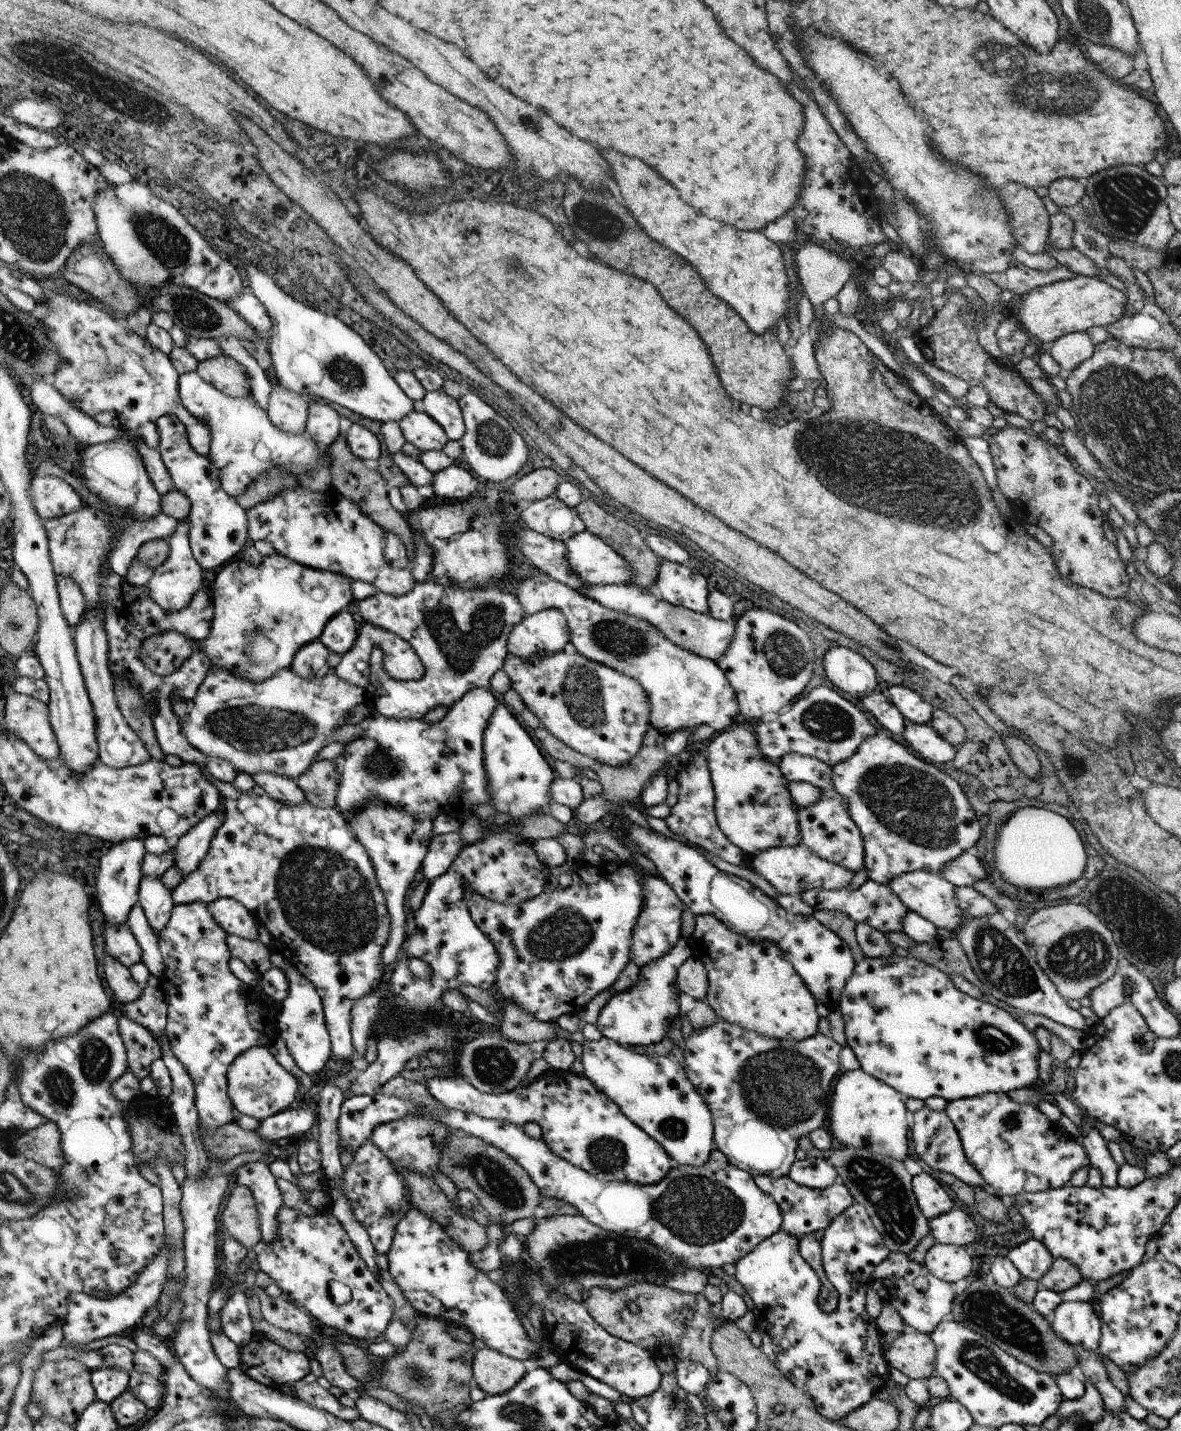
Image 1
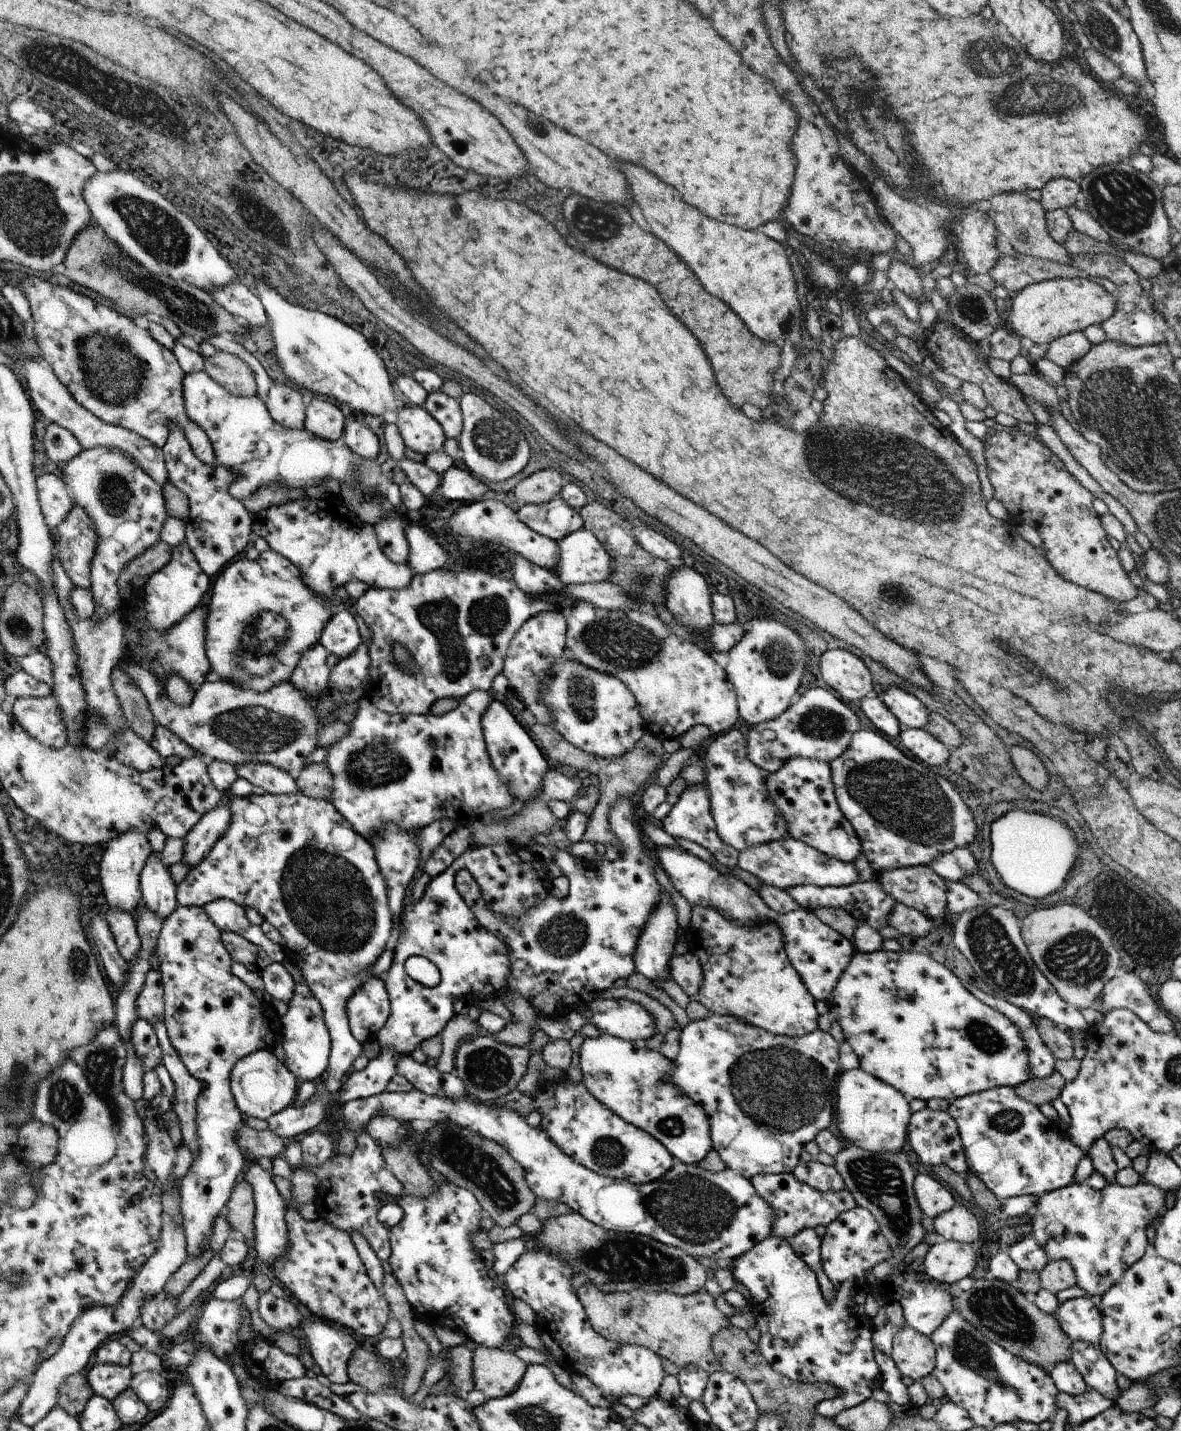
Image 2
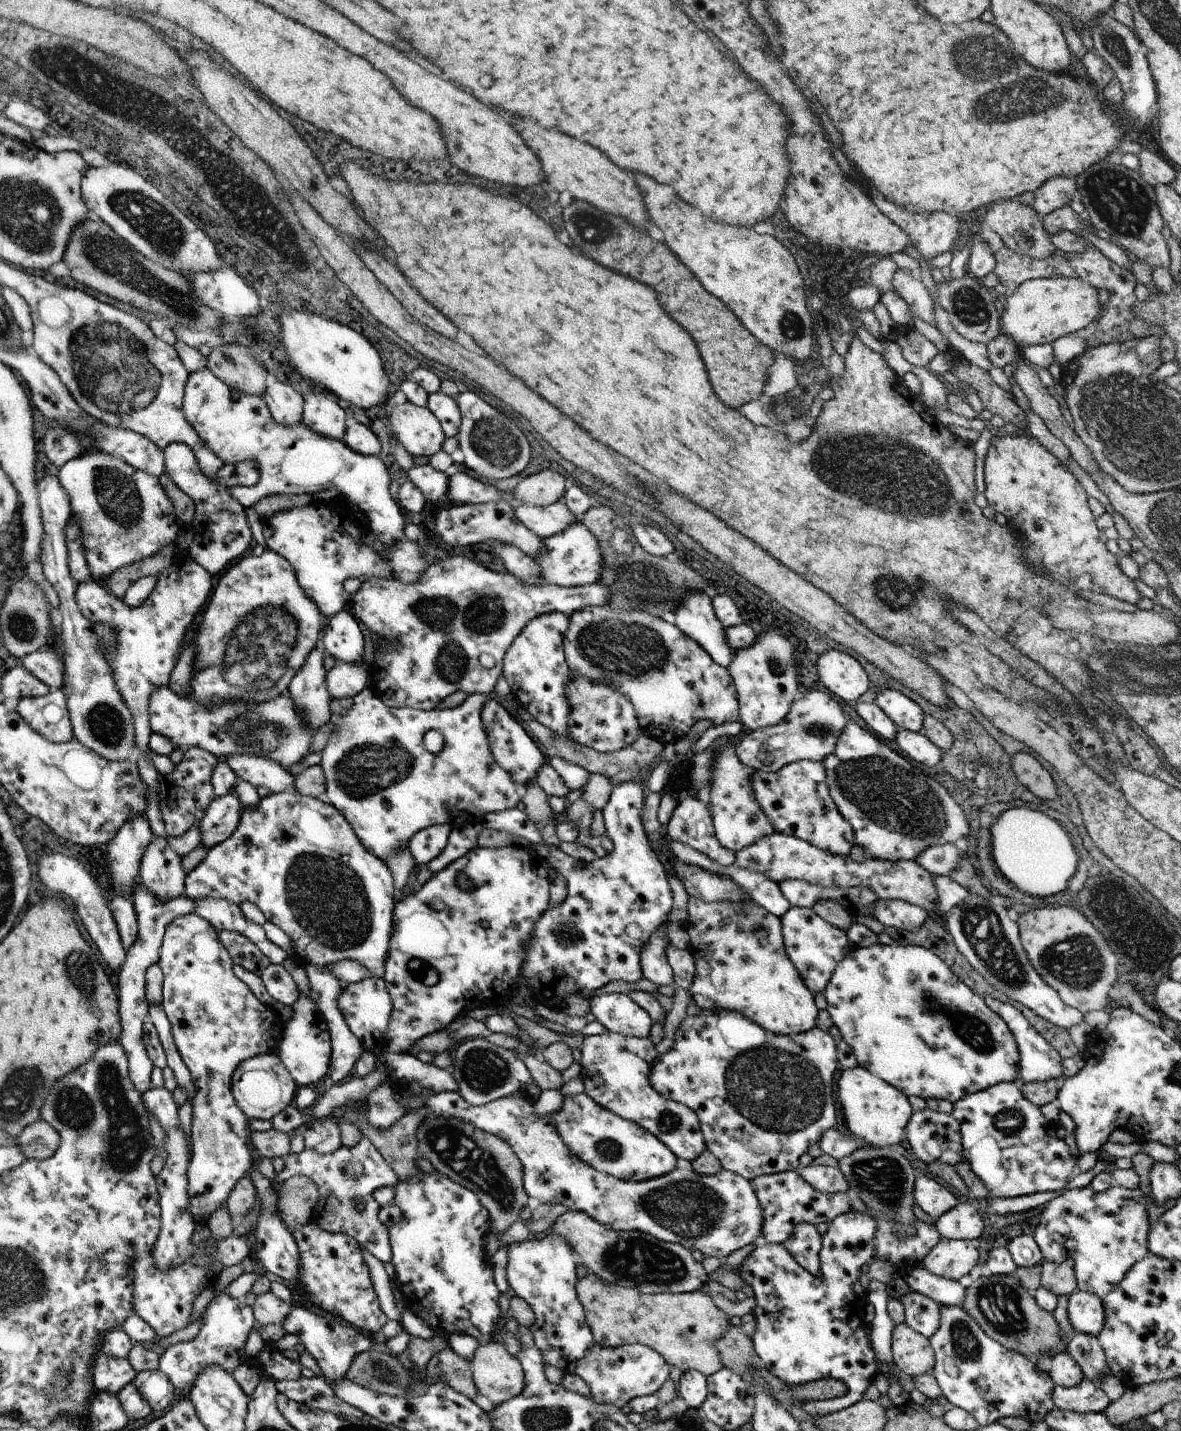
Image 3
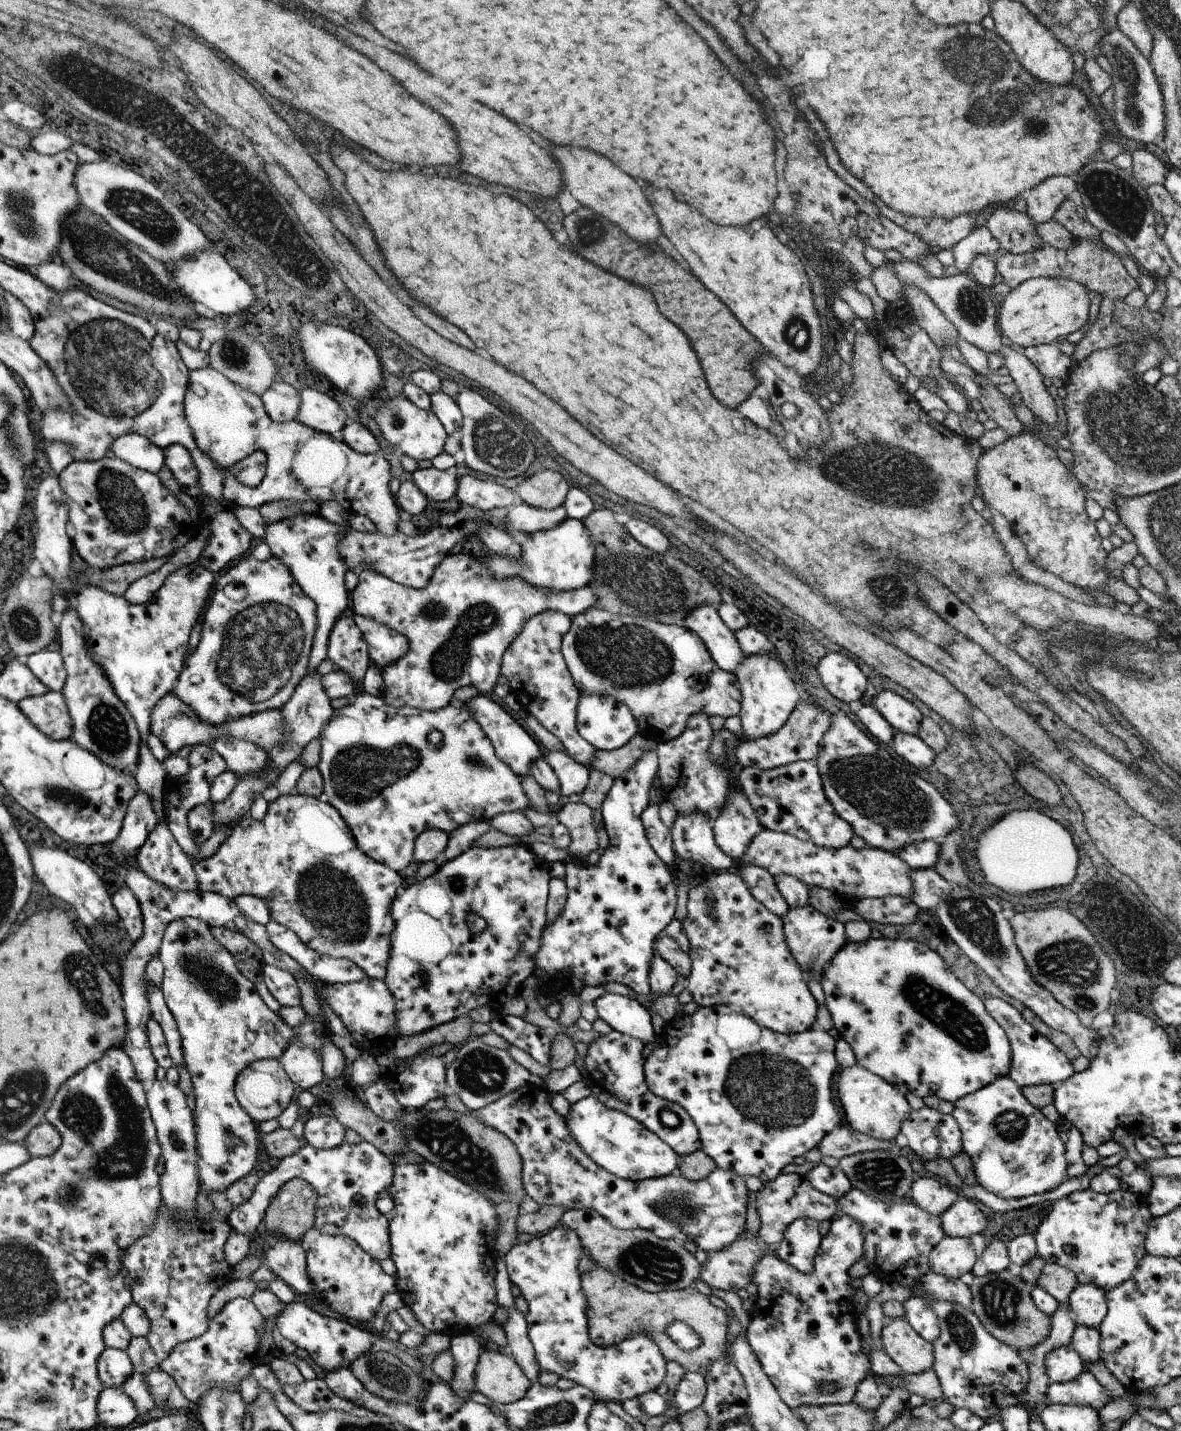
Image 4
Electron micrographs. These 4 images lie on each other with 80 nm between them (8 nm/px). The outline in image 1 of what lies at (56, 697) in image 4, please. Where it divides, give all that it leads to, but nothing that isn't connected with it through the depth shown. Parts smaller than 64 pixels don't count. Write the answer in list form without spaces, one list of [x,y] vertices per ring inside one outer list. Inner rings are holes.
[[[18,691],[9,696],[6,703],[9,732],[26,741],[44,759],[59,759],[61,744],[51,721],[51,706]]]

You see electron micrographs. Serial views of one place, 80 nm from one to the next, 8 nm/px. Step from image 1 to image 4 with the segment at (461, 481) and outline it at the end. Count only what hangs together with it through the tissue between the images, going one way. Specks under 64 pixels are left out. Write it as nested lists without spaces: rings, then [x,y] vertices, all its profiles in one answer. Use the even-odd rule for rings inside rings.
[[[476,476],[457,477],[457,500],[461,505],[476,507],[480,511],[489,511],[496,507],[509,508],[514,504],[516,494],[496,482],[482,480]]]

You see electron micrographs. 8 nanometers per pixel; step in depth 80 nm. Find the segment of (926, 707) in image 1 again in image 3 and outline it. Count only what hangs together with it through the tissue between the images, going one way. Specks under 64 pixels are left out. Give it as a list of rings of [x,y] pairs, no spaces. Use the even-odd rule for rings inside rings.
[[[884,689],[874,701],[898,728],[916,732],[922,728],[926,712],[914,699],[900,691]]]

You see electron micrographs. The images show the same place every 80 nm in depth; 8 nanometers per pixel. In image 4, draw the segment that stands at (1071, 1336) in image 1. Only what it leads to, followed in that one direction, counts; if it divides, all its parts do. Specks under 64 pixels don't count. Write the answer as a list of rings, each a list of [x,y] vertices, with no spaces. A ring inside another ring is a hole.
[[[1092,1283],[1078,1284],[1069,1294],[1069,1310],[1077,1325],[1098,1329],[1107,1315],[1105,1292]]]

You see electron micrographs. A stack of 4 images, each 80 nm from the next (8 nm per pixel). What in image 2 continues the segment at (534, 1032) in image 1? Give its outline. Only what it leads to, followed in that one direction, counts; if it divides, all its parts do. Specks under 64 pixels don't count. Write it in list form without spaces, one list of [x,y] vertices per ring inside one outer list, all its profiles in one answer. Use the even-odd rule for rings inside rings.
[[[504,990],[499,997],[510,1010],[513,1019],[495,1034],[496,1040],[507,1045],[528,1047],[532,1034],[540,1029],[536,1023],[538,1012],[532,1008],[526,998],[521,997],[516,991]]]

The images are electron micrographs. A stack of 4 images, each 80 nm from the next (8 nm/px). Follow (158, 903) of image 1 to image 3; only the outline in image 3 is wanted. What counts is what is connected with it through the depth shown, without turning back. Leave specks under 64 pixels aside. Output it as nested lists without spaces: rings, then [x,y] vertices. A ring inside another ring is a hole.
[[[167,836],[154,837],[143,860],[139,881],[160,902],[182,897],[188,873],[181,867],[181,858],[168,844]]]

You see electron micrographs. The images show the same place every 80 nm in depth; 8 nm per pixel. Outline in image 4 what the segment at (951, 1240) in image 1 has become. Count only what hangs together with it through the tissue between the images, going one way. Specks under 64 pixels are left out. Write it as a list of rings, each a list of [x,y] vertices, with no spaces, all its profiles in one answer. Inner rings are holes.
[[[960,1198],[946,1213],[940,1216],[944,1234],[948,1237],[976,1236],[986,1228],[984,1214],[972,1204],[972,1198]]]

